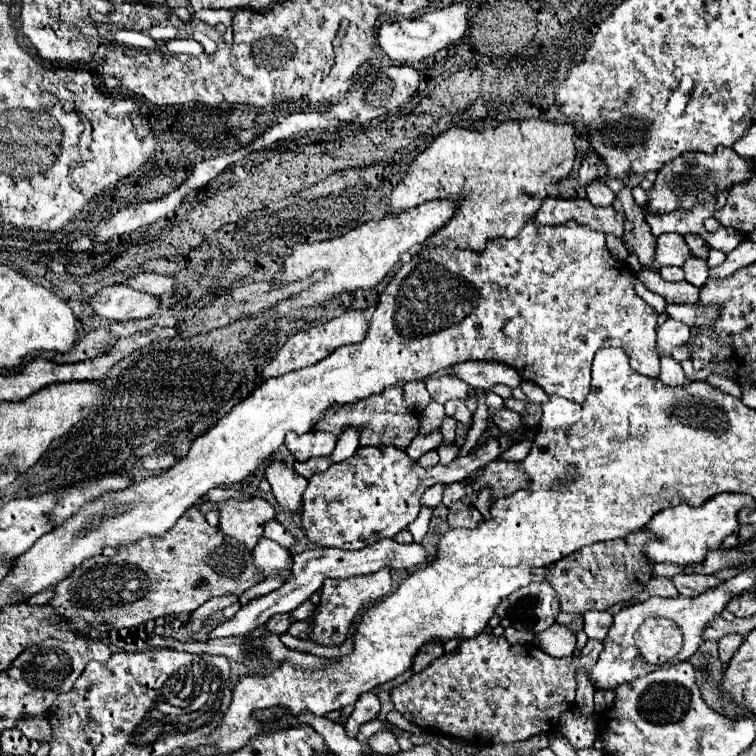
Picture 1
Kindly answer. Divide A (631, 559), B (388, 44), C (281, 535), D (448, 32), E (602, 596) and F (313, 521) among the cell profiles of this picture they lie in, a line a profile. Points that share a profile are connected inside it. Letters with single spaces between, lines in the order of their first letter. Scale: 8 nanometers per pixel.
A E
B D
C
F

